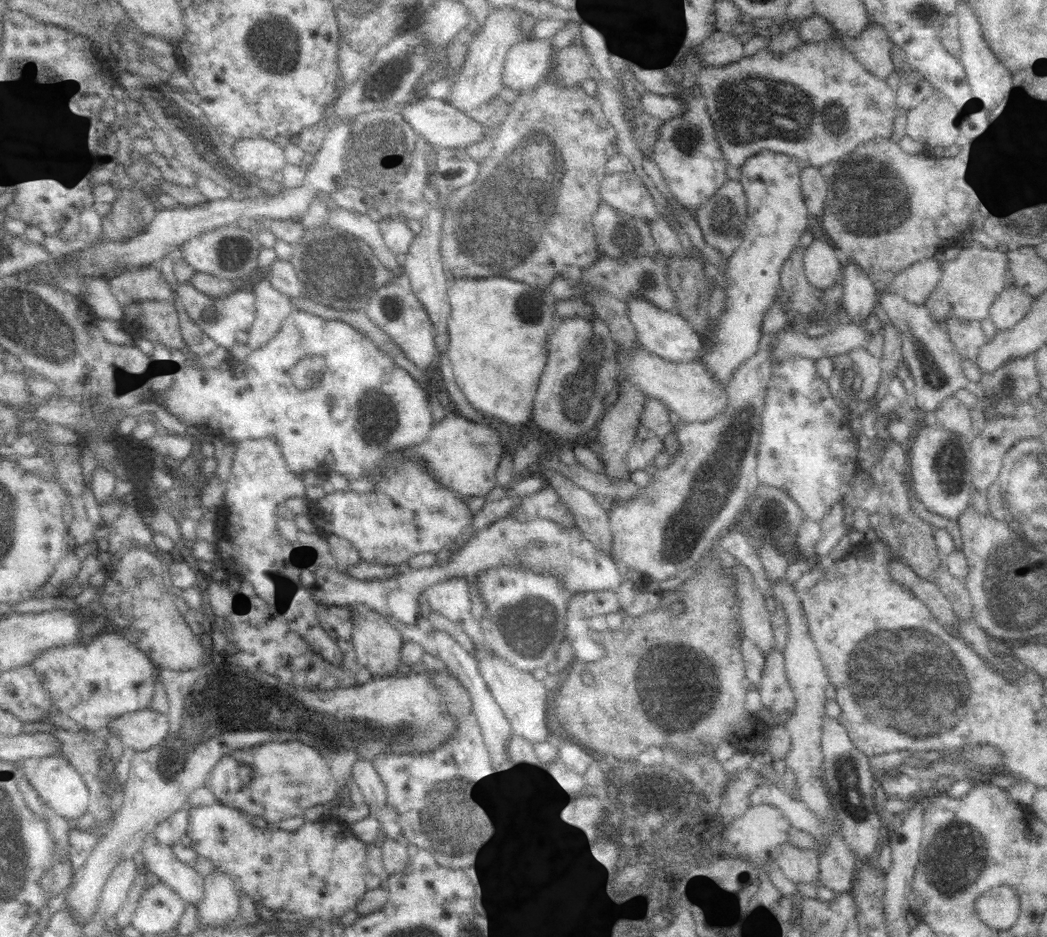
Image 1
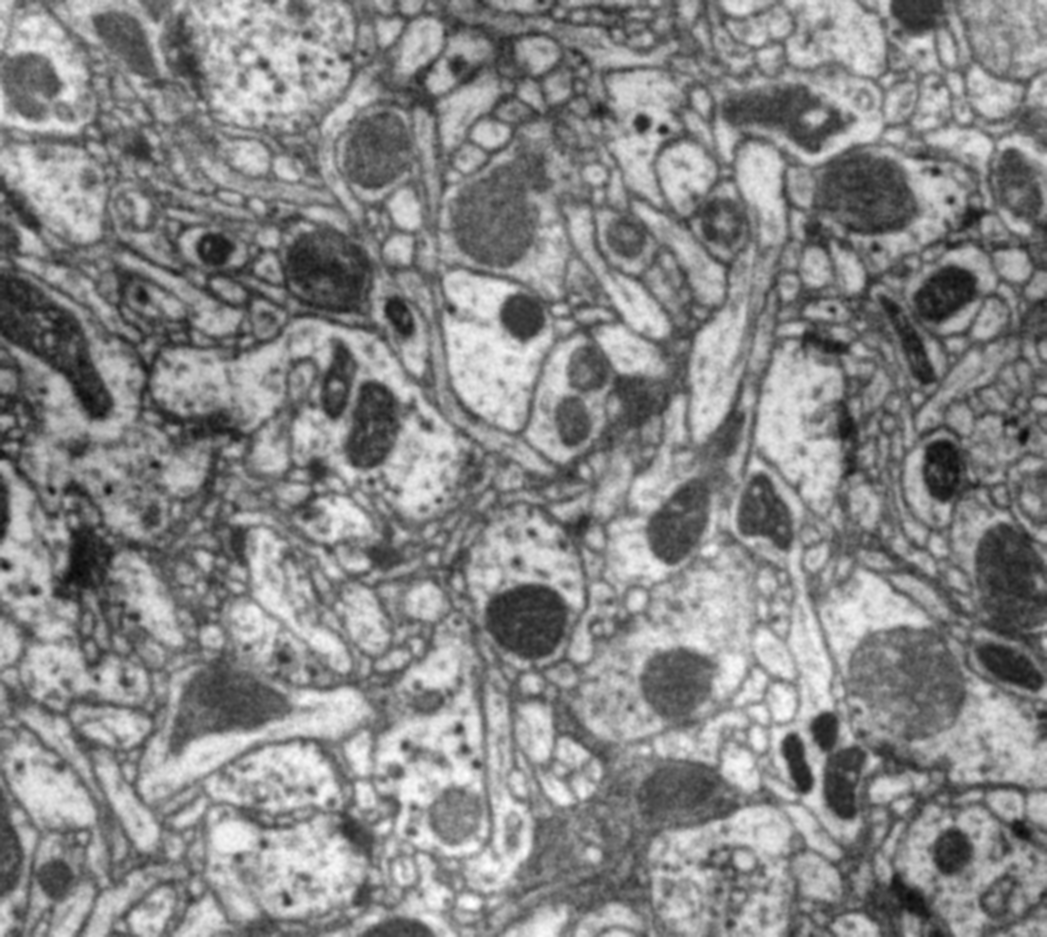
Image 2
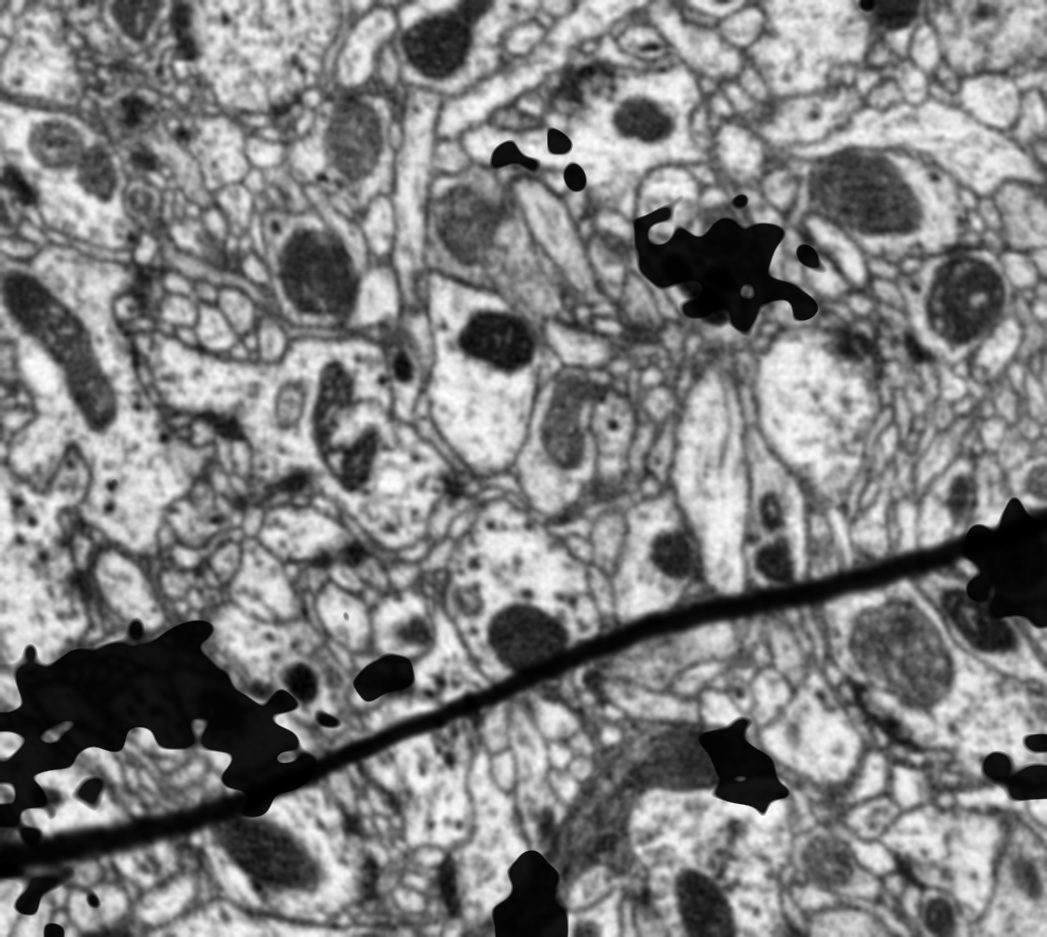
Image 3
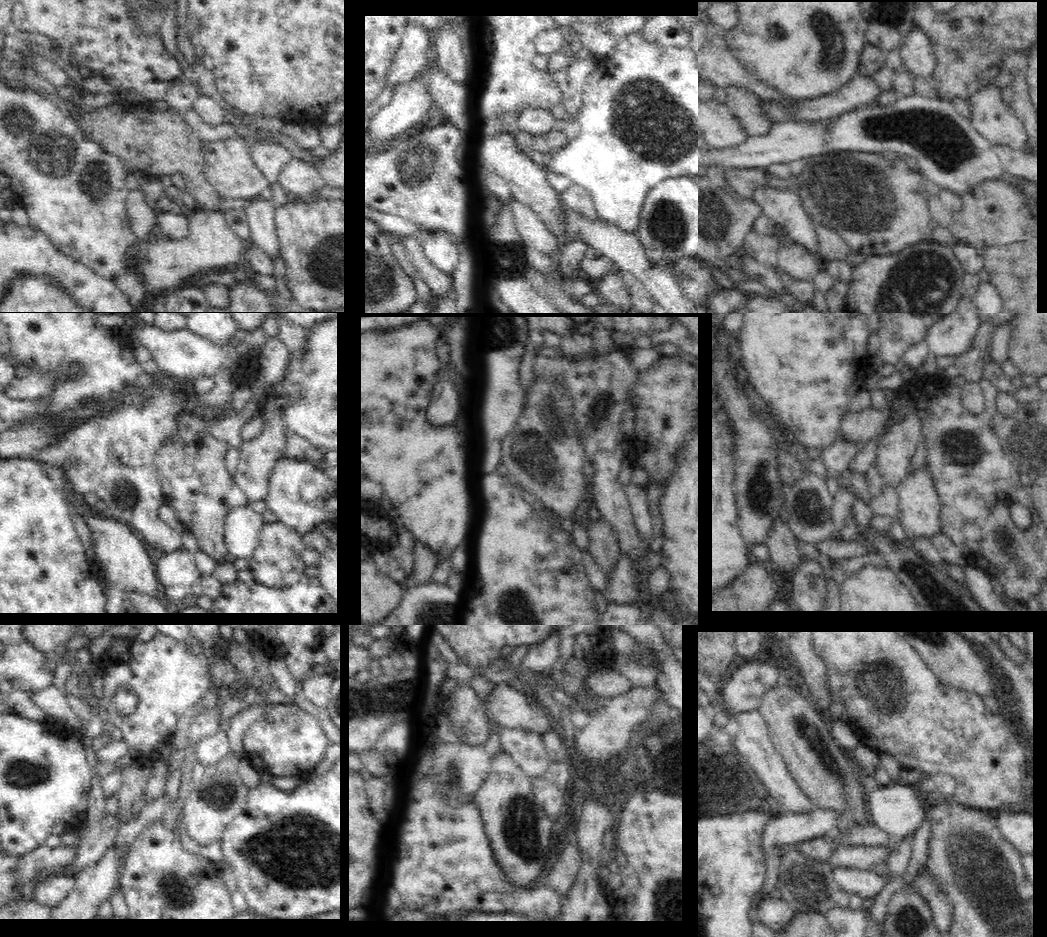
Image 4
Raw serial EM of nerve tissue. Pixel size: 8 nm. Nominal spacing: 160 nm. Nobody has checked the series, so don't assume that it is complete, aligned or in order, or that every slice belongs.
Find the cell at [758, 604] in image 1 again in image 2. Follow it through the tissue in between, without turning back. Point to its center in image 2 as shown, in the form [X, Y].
[772, 654]

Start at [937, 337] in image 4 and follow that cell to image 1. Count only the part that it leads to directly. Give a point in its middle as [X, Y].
[1006, 310]

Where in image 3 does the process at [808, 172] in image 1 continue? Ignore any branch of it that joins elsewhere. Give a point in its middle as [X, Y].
[780, 187]

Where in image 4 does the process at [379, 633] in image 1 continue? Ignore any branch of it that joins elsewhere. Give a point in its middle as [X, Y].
[370, 594]

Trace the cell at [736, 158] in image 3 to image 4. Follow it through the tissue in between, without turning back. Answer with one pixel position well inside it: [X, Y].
[711, 120]

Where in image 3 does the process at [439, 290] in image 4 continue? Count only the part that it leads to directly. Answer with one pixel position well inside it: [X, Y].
[352, 237]

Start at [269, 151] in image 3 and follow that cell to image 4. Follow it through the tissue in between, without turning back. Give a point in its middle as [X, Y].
[268, 157]

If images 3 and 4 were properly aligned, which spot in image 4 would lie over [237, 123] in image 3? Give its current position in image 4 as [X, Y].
[258, 136]

